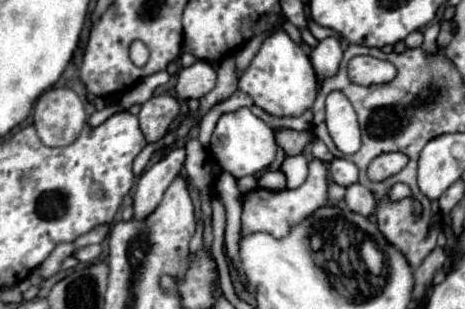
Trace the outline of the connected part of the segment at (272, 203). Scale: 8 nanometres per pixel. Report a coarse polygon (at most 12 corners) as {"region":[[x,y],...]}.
{"region":[[310,161],[302,187],[242,195],[240,235],[284,239],[328,205],[326,167]]}

